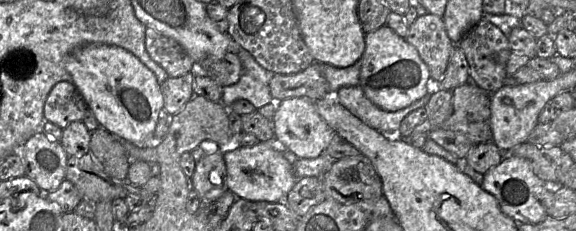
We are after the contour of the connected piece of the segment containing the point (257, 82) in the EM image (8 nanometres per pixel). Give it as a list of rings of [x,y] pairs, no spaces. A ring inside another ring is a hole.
[[[238,48],[236,54],[242,64],[242,73],[238,82],[223,87],[221,103],[226,108],[230,108],[236,100],[246,99],[255,106],[260,114],[273,120],[277,104],[270,93],[270,81],[278,73],[263,68],[243,48]]]

